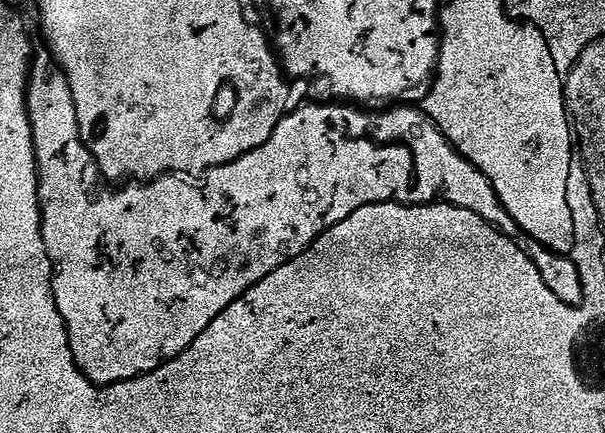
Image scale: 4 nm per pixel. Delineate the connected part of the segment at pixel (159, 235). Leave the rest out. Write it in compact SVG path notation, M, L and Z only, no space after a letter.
M34 56L32 58L29 92L25 94L25 102L29 112L35 159L37 160L43 243L47 247L47 255L53 264L55 303L59 307L59 315L63 315L63 323L67 327L71 355L75 359L81 374L93 385L104 387L120 381L134 381L136 377L153 373L160 365L174 361L175 358L183 355L193 346L195 339L199 339L199 335L203 335L203 331L207 331L207 327L211 327L211 323L215 323L215 319L219 319L219 315L223 315L223 311L227 311L227 307L238 304L241 296L263 279L267 279L267 275L271 275L271 271L275 271L286 265L288 261L293 261L299 255L303 255L327 230L339 223L348 221L352 213L359 211L359 207L367 207L375 203L387 203L388 201L394 201L397 205L444 203L463 207L467 211L475 211L475 215L479 215L483 220L491 222L496 229L506 233L528 255L535 263L543 283L547 283L547 287L551 287L551 291L555 291L555 299L576 306L584 302L583 283L579 279L579 271L575 267L575 263L571 263L569 257L564 257L562 253L554 251L550 246L534 247L533 239L521 237L517 225L513 225L513 221L509 221L509 217L505 217L503 203L497 192L490 191L489 184L486 181L481 181L480 171L473 170L466 161L458 159L452 153L451 147L445 146L445 141L441 141L441 137L437 133L433 133L433 128L425 125L425 120L422 117L417 117L417 113L412 111L410 113L400 113L400 111L394 109L362 111L357 107L346 107L336 103L305 103L309 105L303 106L302 109L295 110L296 108L294 108L292 111L286 112L275 127L271 139L267 139L267 143L263 143L263 147L259 147L231 163L210 169L200 179L190 179L185 175L166 175L157 177L153 181L125 183L120 187L113 188L103 180L101 166L93 158L91 151L87 151L87 147L83 143L69 79L55 64L52 56Z

